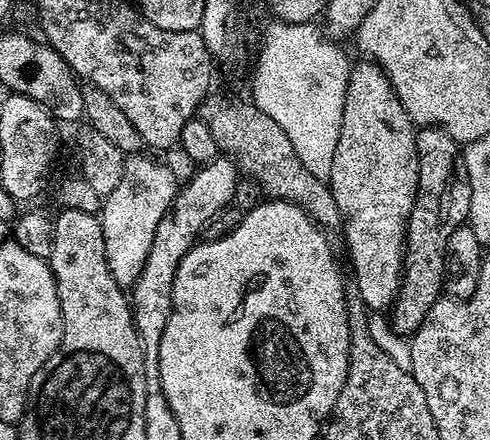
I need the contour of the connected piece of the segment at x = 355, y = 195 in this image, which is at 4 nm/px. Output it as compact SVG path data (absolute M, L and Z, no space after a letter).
M372 61L362 62L349 70L341 133L327 182L334 193L334 201L338 201L342 216L342 232L348 242L352 271L356 274L355 294L360 296L369 312L384 313L396 301L404 279L404 244L408 234L408 218L414 209L418 189L417 128L406 109L402 109L383 68Z

